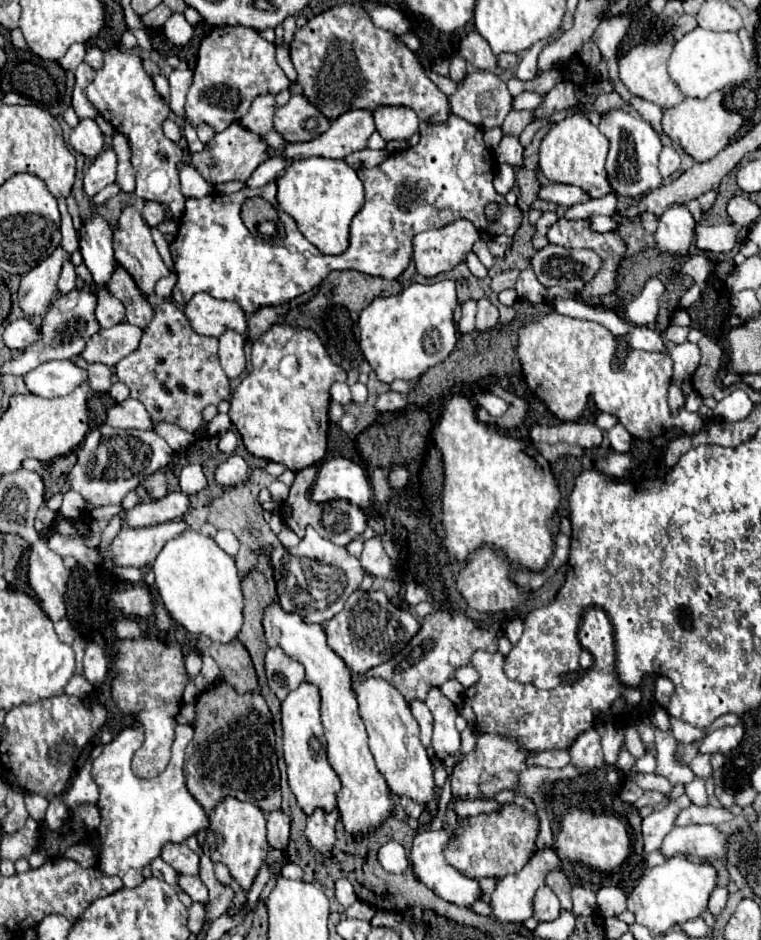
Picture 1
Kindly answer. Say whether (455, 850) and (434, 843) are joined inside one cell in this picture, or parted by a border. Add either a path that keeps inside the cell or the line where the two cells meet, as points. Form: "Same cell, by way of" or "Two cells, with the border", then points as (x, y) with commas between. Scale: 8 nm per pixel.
Two cells, with the border (451, 831), (450, 841), (446, 844), (443, 851), (446, 862), (450, 866), (457, 868), (464, 876), (479, 881)

